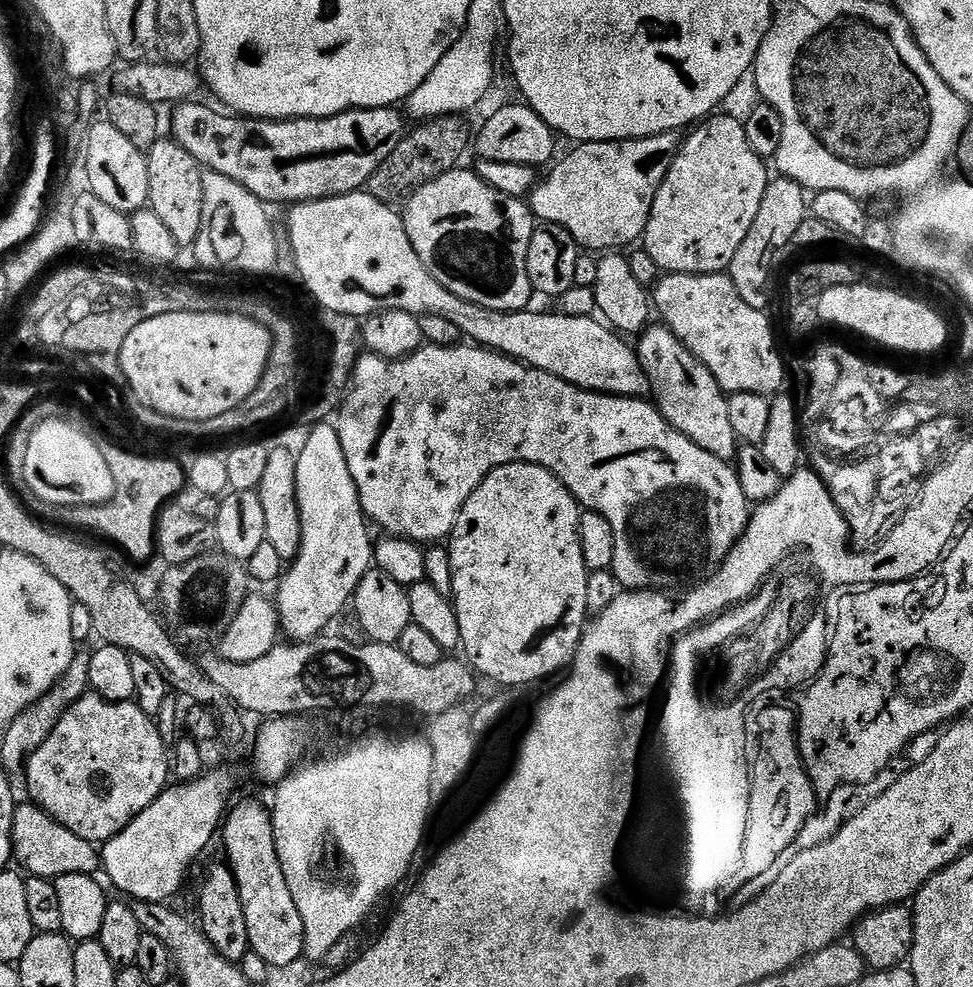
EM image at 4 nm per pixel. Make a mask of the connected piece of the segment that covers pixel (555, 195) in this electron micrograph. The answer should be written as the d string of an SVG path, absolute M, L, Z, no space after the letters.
M667 132L666 134L658 134L657 136L647 136L646 138L638 138L637 140L607 140L606 142L590 142L589 144L580 142L575 145L576 148L569 156L561 155L547 169L548 177L541 179L536 187L530 193L530 207L533 216L537 221L546 224L557 224L562 226L562 230L570 230L570 234L581 246L581 249L587 250L592 254L604 254L609 250L624 250L627 244L632 244L641 239L646 230L646 226L650 222L650 210L654 206L654 198L658 194L658 190L662 186L662 182L666 178L666 174L670 170L670 166L674 162L674 158L680 153L681 137L676 132Z

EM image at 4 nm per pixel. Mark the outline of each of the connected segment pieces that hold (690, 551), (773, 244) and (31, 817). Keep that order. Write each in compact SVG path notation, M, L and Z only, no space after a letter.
M468 342L425 343L409 356L401 356L398 360L389 360L386 356L361 355L351 373L351 388L338 409L339 416L340 420L337 419L335 425L342 442L342 454L346 454L346 466L350 466L350 474L354 474L354 486L360 495L360 505L365 517L375 527L377 524L378 527L385 528L384 532L389 537L404 537L420 546L432 546L437 542L447 541L466 498L470 498L477 486L503 464L537 464L549 468L571 490L572 497L581 509L602 514L602 518L610 522L610 530L614 530L614 562L610 571L616 576L619 587L624 590L673 590L679 584L688 586L697 578L707 577L710 570L720 567L748 526L750 502L742 490L735 467L719 460L714 454L707 453L694 442L690 442L690 438L671 428L666 418L662 418L662 414L656 409L655 403L644 398L583 392L570 382L562 382L562 378L554 378L554 374L546 370L521 364L519 360L511 360L491 348L473 346Z
M783 178L769 179L766 194L762 194L762 207L754 218L754 226L750 226L750 234L746 234L742 246L738 246L738 254L734 254L727 270L727 275L732 277L734 286L746 306L761 310L769 307L768 271L772 268L772 255L775 254L776 248L788 248L791 245L798 226L801 226L809 212L806 190L798 182Z
M31 802L17 803L12 827L12 855L28 876L41 876L51 881L66 874L96 876L102 868L102 852L97 845L86 842L86 838L78 838L74 830L66 830L66 826Z

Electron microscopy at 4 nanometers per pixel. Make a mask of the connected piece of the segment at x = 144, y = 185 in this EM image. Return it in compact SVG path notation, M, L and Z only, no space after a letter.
M107 120L95 121L87 132L86 166L89 169L93 194L119 212L131 214L147 207L149 198L149 166L145 151L134 146L122 130Z

